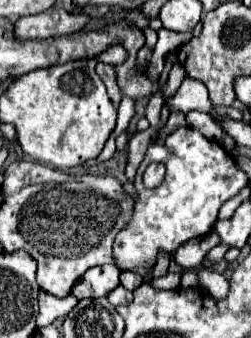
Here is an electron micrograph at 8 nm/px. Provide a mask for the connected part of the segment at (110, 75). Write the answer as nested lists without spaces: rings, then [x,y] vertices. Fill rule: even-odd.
[[[98,62],[98,66],[96,66],[96,74],[102,78],[102,82],[104,82],[106,90],[108,90],[108,96],[110,96],[110,100],[112,100],[112,104],[118,106],[122,94],[120,94],[118,82],[116,82],[116,66],[112,66],[112,64],[104,64],[104,62]]]

